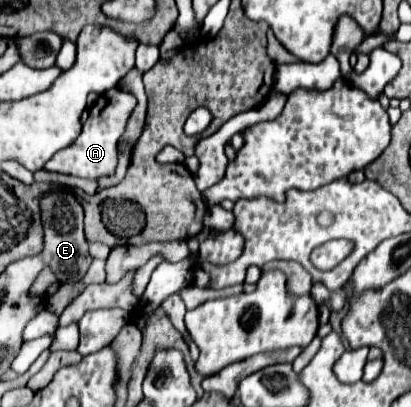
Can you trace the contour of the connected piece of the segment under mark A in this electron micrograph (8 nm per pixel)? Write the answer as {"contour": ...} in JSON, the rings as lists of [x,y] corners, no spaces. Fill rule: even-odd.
{"contour":[[[118,87],[104,91],[98,97],[98,101],[92,105],[90,115],[88,115],[78,139],[74,143],[70,143],[68,147],[64,147],[62,151],[58,151],[46,163],[46,169],[58,171],[58,173],[70,173],[70,175],[78,175],[78,177],[88,177],[88,179],[100,179],[102,175],[114,173],[116,155],[118,155],[116,145],[118,145],[118,139],[122,137],[122,133],[126,129],[126,121],[128,121],[134,107],[136,107],[134,95],[130,95]]]}

